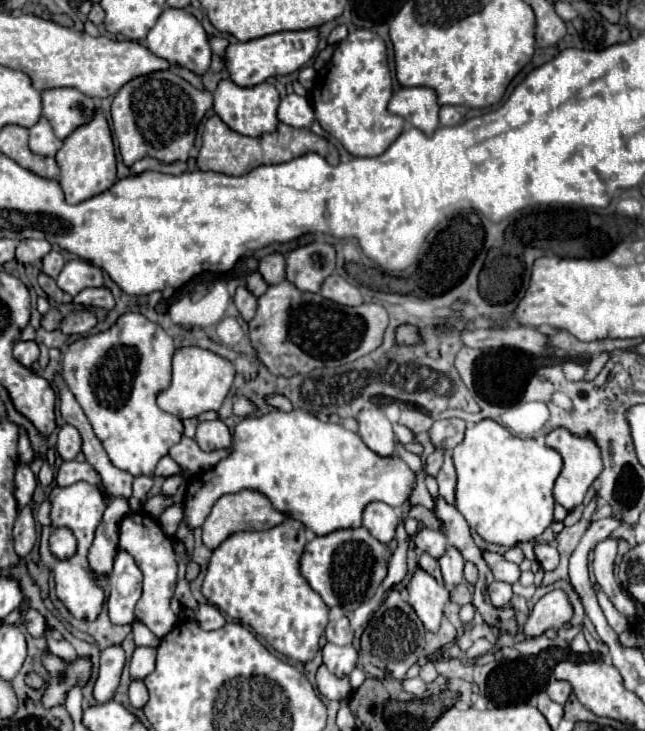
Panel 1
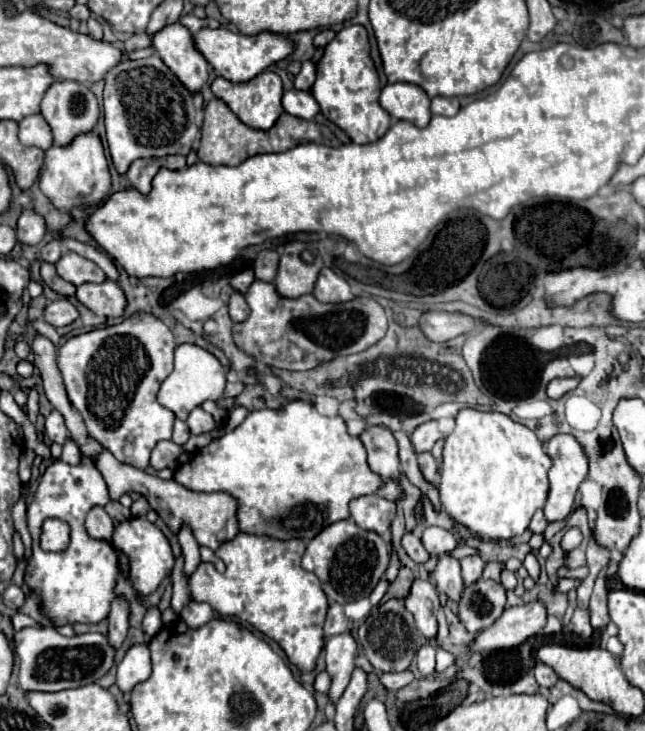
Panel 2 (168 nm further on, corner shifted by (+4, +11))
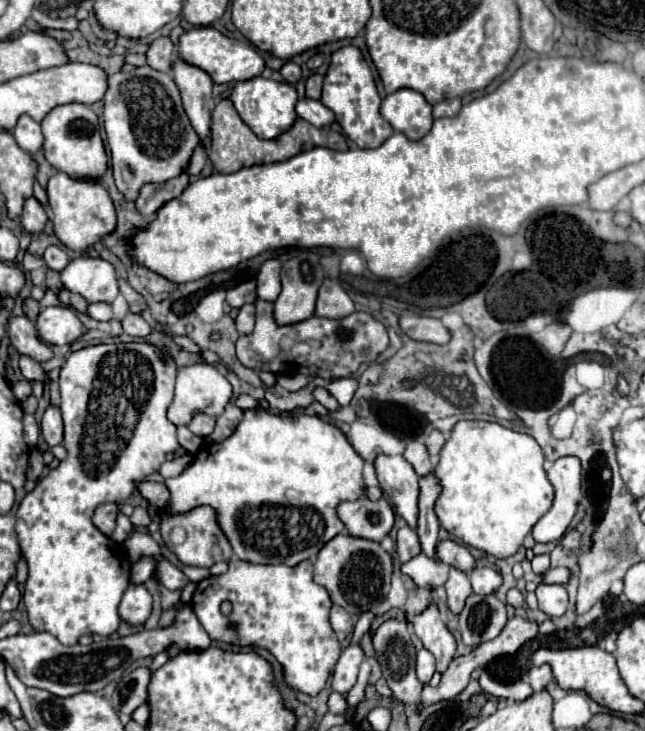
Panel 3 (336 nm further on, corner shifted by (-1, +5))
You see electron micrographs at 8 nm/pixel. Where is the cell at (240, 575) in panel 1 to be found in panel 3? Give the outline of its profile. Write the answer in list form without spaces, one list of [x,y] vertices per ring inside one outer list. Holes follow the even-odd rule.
[[[234,557],[228,561],[226,573],[200,581],[192,595],[192,609],[210,639],[268,649],[282,663],[286,683],[308,695],[316,695],[324,687],[342,651],[328,619],[330,607],[328,591],[312,581],[310,561],[288,567],[284,563],[256,565]],[[226,599],[232,603],[228,617],[220,613],[220,603]]]

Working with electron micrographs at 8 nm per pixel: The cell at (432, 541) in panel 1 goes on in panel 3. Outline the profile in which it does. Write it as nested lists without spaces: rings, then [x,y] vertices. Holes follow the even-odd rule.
[[[452,539],[438,541],[438,545],[436,545],[436,557],[440,561],[460,569],[460,571],[468,571],[468,569],[472,569],[476,565],[476,559],[470,555],[470,551],[464,545],[460,545],[460,543],[452,541]]]

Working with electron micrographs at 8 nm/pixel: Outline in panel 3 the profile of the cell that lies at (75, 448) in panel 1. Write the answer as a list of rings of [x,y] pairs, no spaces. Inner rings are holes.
[[[48,407],[48,411],[42,417],[42,435],[50,447],[60,445],[64,441],[64,421],[58,407]]]

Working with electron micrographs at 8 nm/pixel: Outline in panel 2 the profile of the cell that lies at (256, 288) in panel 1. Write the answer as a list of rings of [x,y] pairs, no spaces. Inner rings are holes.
[[[245,269],[245,271],[237,273],[235,277],[231,277],[229,285],[231,285],[235,291],[239,291],[239,293],[247,293],[247,289],[249,289],[249,285],[251,285],[253,281],[255,281],[253,271],[251,271],[251,269]]]

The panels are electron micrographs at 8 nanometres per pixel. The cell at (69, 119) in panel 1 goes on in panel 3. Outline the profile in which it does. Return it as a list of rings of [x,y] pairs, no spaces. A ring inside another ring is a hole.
[[[68,103],[68,105],[54,107],[42,119],[42,131],[44,131],[44,155],[52,167],[68,175],[102,179],[106,171],[106,155],[104,155],[104,143],[100,137],[98,115],[92,111],[90,105]]]

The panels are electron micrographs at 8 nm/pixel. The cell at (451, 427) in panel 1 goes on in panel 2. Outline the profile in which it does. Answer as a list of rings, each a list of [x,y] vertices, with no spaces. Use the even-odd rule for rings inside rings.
[[[427,421],[423,425],[419,425],[413,433],[411,433],[411,443],[413,443],[413,449],[415,453],[423,453],[423,451],[429,451],[435,441],[441,439],[441,433],[437,429],[437,421]]]

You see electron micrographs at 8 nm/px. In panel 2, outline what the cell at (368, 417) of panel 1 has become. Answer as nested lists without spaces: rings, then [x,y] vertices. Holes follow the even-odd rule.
[[[375,425],[365,429],[365,433],[361,435],[361,443],[367,449],[369,467],[373,473],[377,473],[381,479],[393,479],[393,481],[401,477],[397,441],[387,427]]]

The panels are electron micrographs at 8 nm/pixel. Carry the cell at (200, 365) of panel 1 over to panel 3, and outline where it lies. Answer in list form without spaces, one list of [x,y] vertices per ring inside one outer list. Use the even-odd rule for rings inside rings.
[[[210,363],[184,365],[178,369],[176,393],[168,407],[168,419],[174,425],[188,425],[196,413],[206,413],[206,415],[218,417],[224,411],[224,407],[228,405],[230,397],[232,397],[232,385],[214,365],[210,365]]]

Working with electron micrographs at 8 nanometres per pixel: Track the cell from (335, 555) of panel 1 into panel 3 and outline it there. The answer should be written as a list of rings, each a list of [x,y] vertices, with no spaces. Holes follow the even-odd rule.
[[[340,533],[330,539],[318,553],[314,563],[314,581],[330,593],[334,605],[344,607],[350,615],[360,615],[364,611],[374,611],[390,589],[392,577],[392,557],[382,549],[380,543]]]

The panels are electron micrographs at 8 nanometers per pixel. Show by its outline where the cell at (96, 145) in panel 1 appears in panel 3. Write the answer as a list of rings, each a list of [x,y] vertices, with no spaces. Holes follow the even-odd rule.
[[[62,171],[48,179],[48,201],[54,213],[54,233],[56,237],[74,251],[84,251],[92,243],[100,241],[104,235],[112,233],[116,227],[116,213],[110,193],[102,181],[88,179],[88,177],[70,177]]]

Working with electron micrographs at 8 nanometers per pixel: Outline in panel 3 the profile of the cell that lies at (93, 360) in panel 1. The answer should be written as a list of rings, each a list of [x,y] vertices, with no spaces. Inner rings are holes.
[[[146,341],[90,345],[72,351],[60,369],[60,409],[64,417],[64,447],[68,449],[68,459],[38,481],[36,489],[24,497],[16,513],[16,533],[30,569],[24,589],[30,625],[36,631],[52,633],[64,645],[76,645],[78,637],[92,633],[108,637],[120,625],[118,603],[130,583],[130,559],[126,549],[102,535],[90,519],[98,505],[126,501],[132,495],[136,481],[156,473],[166,461],[166,453],[176,453],[180,449],[176,425],[166,417],[166,409],[174,395],[174,381],[174,359],[162,359],[160,349]]]

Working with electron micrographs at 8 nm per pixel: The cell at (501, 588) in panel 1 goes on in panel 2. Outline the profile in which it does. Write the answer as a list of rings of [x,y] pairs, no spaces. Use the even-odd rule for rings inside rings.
[[[479,579],[467,585],[459,601],[459,619],[467,631],[477,633],[491,627],[505,609],[505,589],[491,579]]]

